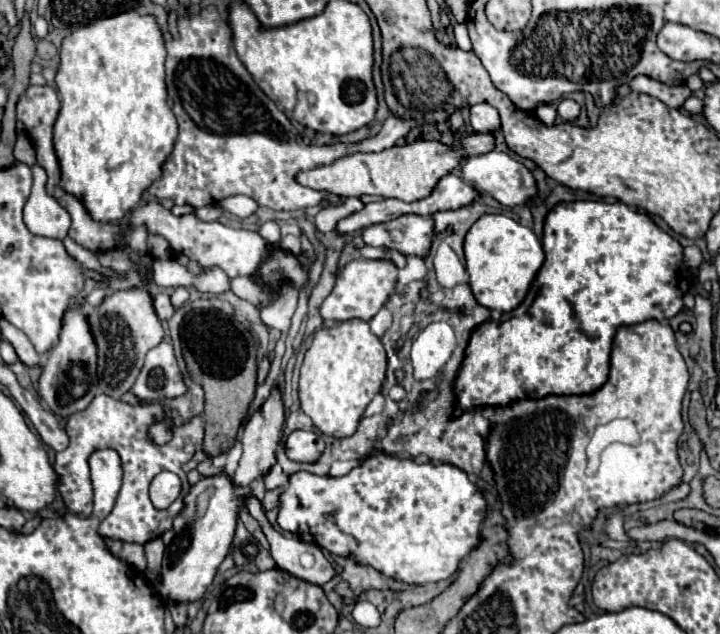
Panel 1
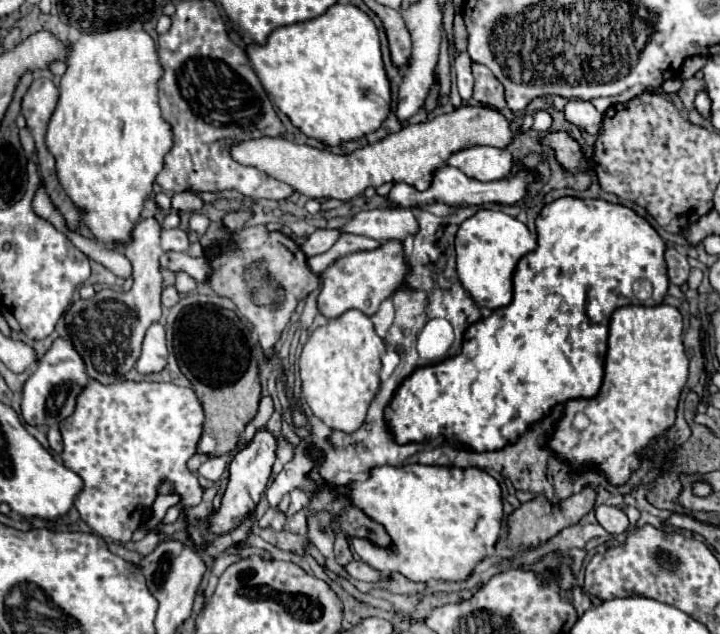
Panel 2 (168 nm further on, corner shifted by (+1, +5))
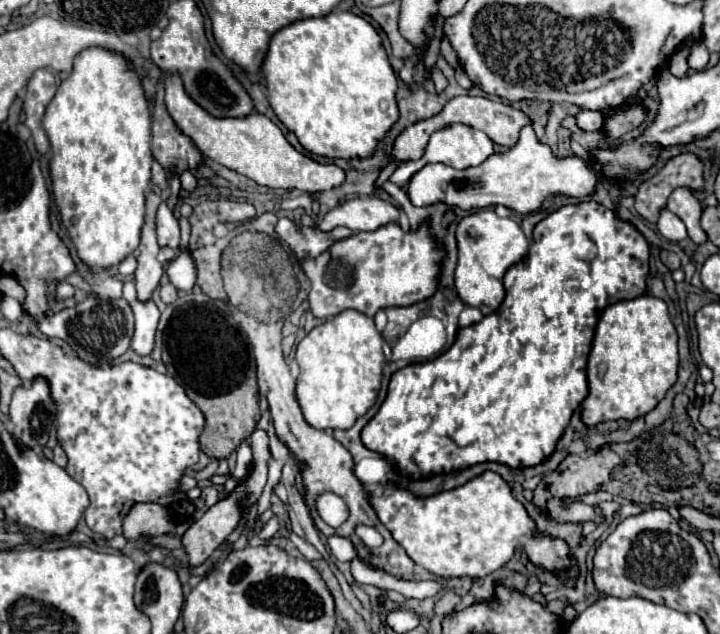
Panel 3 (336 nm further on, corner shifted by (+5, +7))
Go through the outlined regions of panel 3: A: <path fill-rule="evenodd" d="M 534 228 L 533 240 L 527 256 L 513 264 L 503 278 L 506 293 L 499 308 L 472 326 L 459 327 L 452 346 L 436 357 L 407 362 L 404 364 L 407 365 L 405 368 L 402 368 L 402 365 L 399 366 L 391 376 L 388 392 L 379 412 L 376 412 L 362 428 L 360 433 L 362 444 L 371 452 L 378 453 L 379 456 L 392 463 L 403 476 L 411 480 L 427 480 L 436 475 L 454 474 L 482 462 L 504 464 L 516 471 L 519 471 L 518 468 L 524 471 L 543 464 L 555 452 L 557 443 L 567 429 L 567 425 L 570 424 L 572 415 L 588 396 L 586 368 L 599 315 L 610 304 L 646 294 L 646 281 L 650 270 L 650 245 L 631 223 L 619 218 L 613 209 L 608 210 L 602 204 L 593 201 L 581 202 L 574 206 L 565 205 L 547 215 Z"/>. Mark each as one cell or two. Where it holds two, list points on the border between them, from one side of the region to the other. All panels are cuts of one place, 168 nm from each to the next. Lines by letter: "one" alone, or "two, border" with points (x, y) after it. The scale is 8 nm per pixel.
A: one

